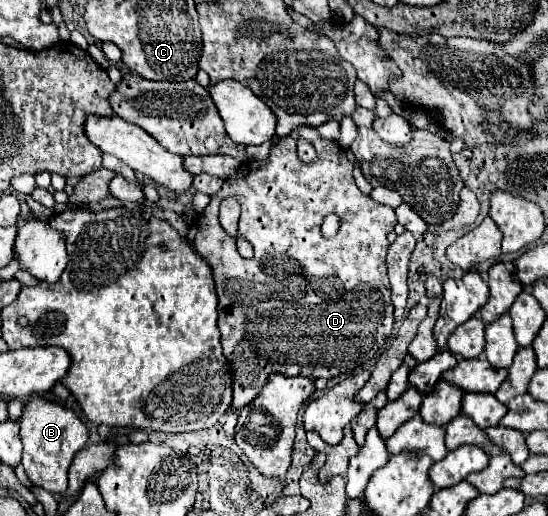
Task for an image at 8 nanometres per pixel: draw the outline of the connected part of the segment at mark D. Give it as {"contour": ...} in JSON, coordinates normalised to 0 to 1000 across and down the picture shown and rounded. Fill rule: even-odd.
{"contour":[[[549,240],[542,248],[535,248],[535,256],[516,267],[513,275],[498,279],[491,302],[484,310],[454,310],[454,314],[443,314],[429,341],[414,345],[411,357],[403,360],[403,368],[385,380],[385,391],[381,399],[359,419],[356,426],[356,438],[363,438],[359,453],[356,453],[356,484],[374,496],[374,504],[385,512],[389,519],[389,539],[392,539],[392,550],[396,550],[396,574],[400,574],[400,640],[403,640],[403,671],[407,671],[407,686],[411,694],[418,698],[422,705],[422,729],[425,729],[425,783],[422,783],[422,795],[436,795],[443,791],[447,783],[454,783],[462,775],[462,767],[469,767],[469,760],[476,756],[476,748],[484,744],[484,736],[491,733],[491,725],[498,721],[520,721],[524,729],[560,729],[560,733],[608,733],[608,729],[619,729],[626,721],[641,721],[648,717],[651,709],[666,705],[670,698],[684,694],[684,686],[703,671],[706,655],[714,651],[714,640],[717,640],[717,585],[714,585],[714,566],[710,566],[710,539],[706,539],[706,516],[703,516],[703,496],[706,496],[706,484],[710,484],[710,469],[706,469],[706,453],[717,446],[717,438],[724,434],[724,422],[721,422],[721,407],[714,399],[703,399],[703,395],[692,395],[684,388],[677,388],[673,380],[666,380],[648,349],[644,349],[644,318],[637,314],[633,298],[622,291],[622,283],[615,275],[604,275],[604,271],[593,271],[582,264],[578,248],[571,244],[560,244],[560,240]],[[546,267],[557,267],[564,271],[578,298],[582,298],[582,314],[575,318],[553,318],[546,306],[542,306],[542,271]],[[411,380],[425,380],[436,388],[440,395],[440,422],[436,422],[436,457],[451,461],[462,481],[465,481],[465,496],[458,504],[447,504],[436,496],[432,488],[432,469],[425,457],[418,457],[403,438],[400,438],[400,391],[411,384]],[[597,415],[615,415],[619,419],[619,450],[608,457],[608,461],[593,461],[586,453],[586,434],[589,434],[589,422]]]}

